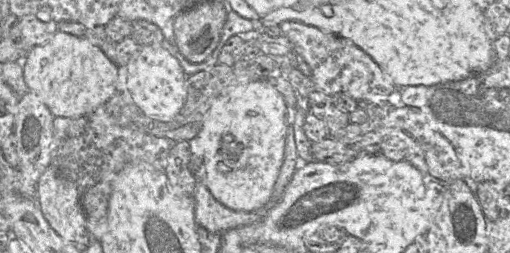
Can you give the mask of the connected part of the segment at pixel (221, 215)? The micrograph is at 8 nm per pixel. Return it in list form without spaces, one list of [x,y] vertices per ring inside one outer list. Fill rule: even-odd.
[[[203,184],[196,185],[194,200],[196,223],[212,234],[249,225],[263,215],[263,210],[245,212],[227,208]]]

